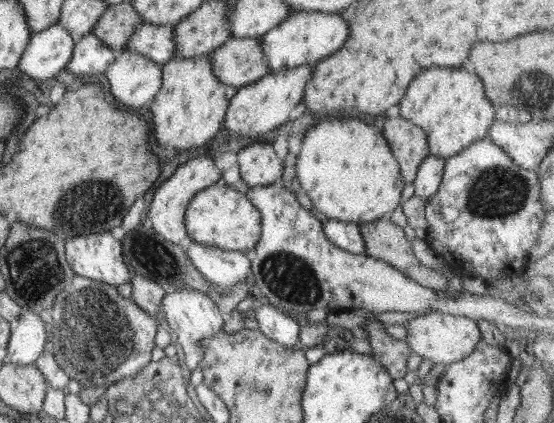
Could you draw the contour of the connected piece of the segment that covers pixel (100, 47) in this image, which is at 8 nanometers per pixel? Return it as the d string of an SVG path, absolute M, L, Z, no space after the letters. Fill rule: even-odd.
M90 32L75 40L66 69L76 76L88 74L94 77L95 74L106 72L116 55L112 48L108 48L108 44Z

